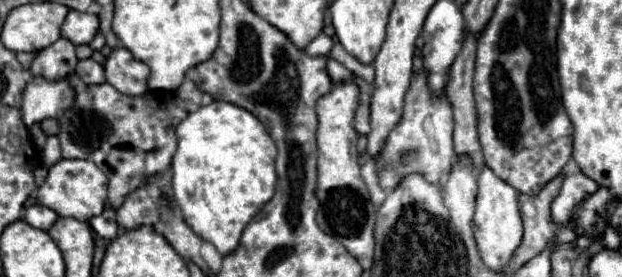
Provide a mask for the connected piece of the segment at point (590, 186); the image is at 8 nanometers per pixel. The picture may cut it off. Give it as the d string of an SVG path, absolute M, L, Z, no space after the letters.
M583 172L565 174L559 194L551 202L551 222L555 226L567 226L573 218L573 210L593 192L597 192L599 184L587 178Z

